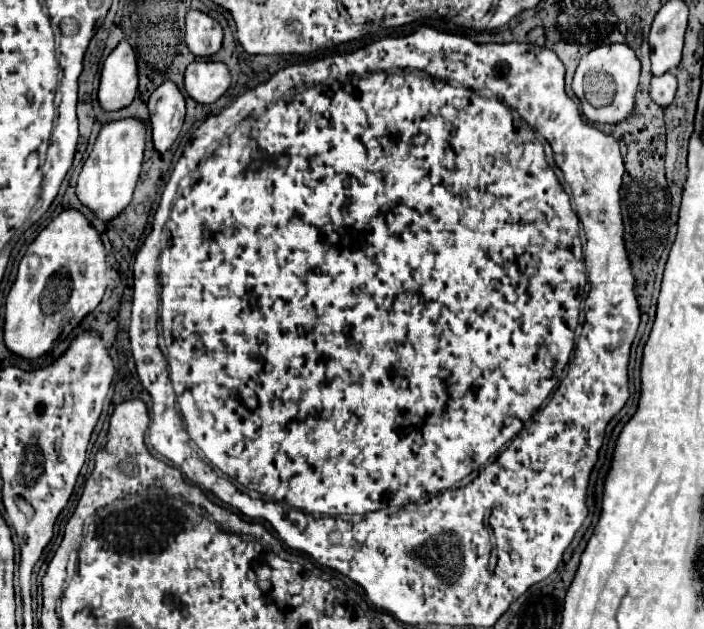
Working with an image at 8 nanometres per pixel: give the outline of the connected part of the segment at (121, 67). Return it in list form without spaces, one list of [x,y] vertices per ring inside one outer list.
[[[123,39],[103,63],[99,103],[103,109],[115,111],[129,105],[135,93],[137,93],[137,57],[133,47]]]

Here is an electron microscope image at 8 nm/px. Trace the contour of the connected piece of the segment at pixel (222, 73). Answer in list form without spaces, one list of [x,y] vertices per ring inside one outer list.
[[[199,59],[185,71],[185,91],[197,103],[215,103],[231,85],[231,71],[223,61]]]

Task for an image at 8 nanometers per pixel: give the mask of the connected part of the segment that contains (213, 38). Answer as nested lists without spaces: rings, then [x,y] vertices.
[[[189,9],[185,43],[193,55],[211,57],[213,53],[217,53],[221,49],[223,27],[219,21],[215,21],[207,13],[197,11],[197,9]]]

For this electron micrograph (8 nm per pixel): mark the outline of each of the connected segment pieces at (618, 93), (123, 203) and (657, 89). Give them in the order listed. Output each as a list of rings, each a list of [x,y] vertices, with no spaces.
[[[625,43],[601,45],[583,55],[573,79],[573,93],[579,97],[581,111],[591,123],[621,123],[635,115],[635,93],[641,75],[641,63]]]
[[[123,117],[123,119],[109,121],[101,127],[91,153],[83,163],[83,169],[77,181],[77,195],[105,223],[117,217],[131,201],[135,183],[141,173],[145,141],[147,141],[147,129],[143,119]]]
[[[667,71],[667,73],[661,75],[661,77],[653,77],[649,91],[651,91],[651,97],[653,97],[653,101],[655,101],[657,105],[667,107],[667,105],[673,101],[673,97],[675,97],[677,77],[675,77],[671,71]]]

